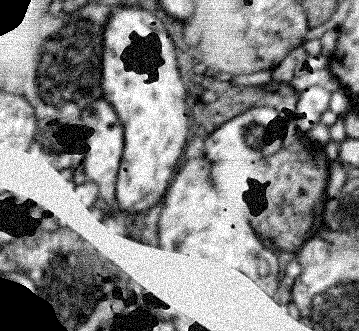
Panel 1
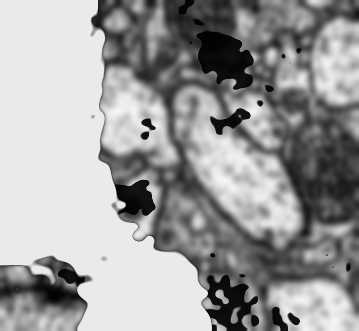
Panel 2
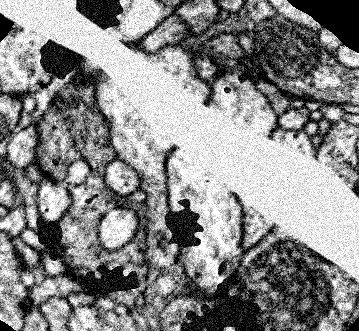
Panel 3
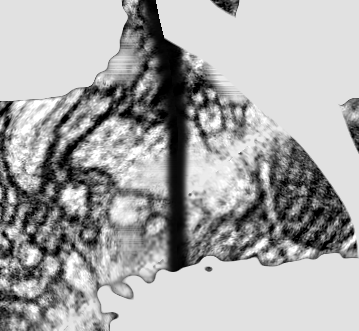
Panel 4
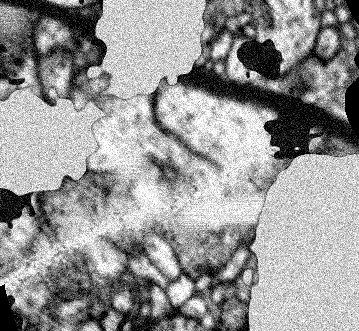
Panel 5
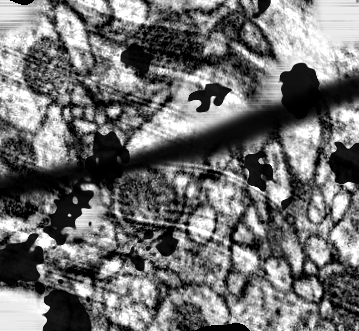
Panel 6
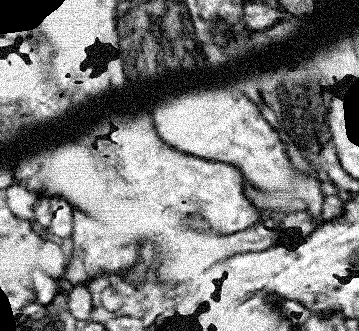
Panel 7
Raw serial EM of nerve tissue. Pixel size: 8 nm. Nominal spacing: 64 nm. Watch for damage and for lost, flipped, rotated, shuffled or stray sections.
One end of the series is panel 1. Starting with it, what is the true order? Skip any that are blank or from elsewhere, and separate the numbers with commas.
1, 2, 5, 3, 4, 7, 6

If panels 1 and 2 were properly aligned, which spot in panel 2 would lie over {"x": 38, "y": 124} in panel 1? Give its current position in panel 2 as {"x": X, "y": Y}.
{"x": 315, "y": 94}

